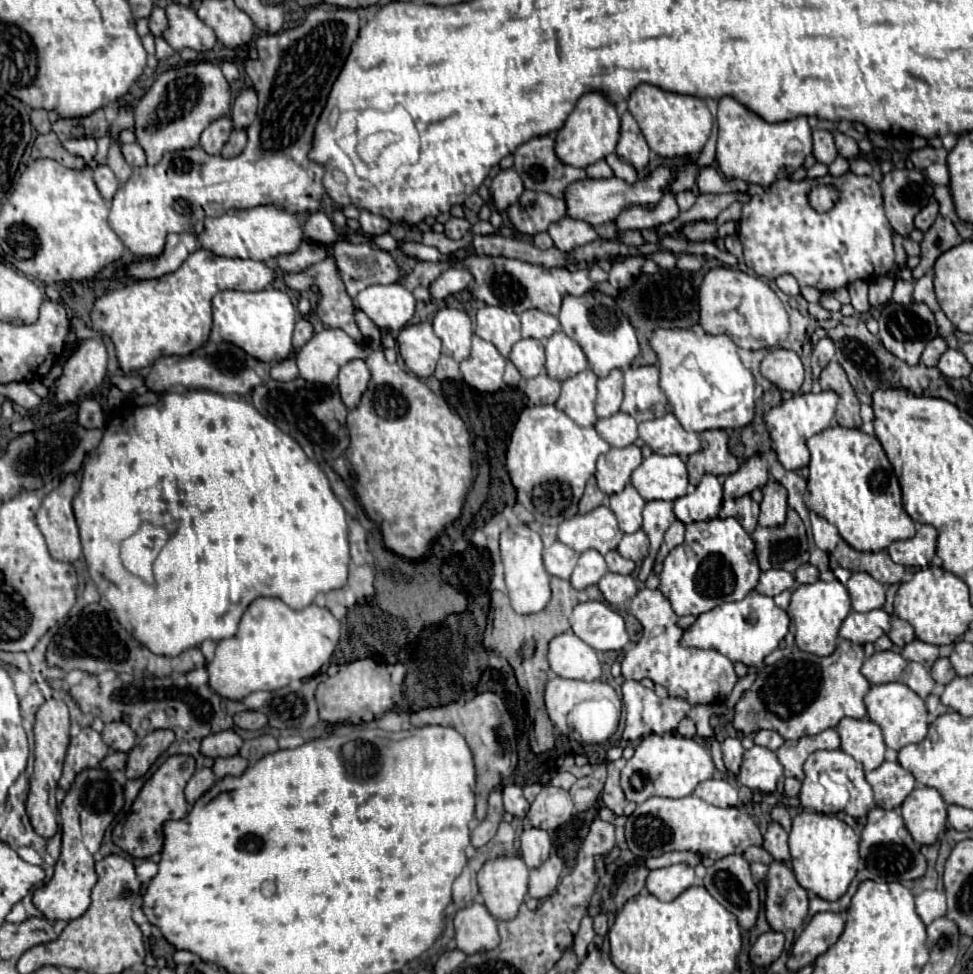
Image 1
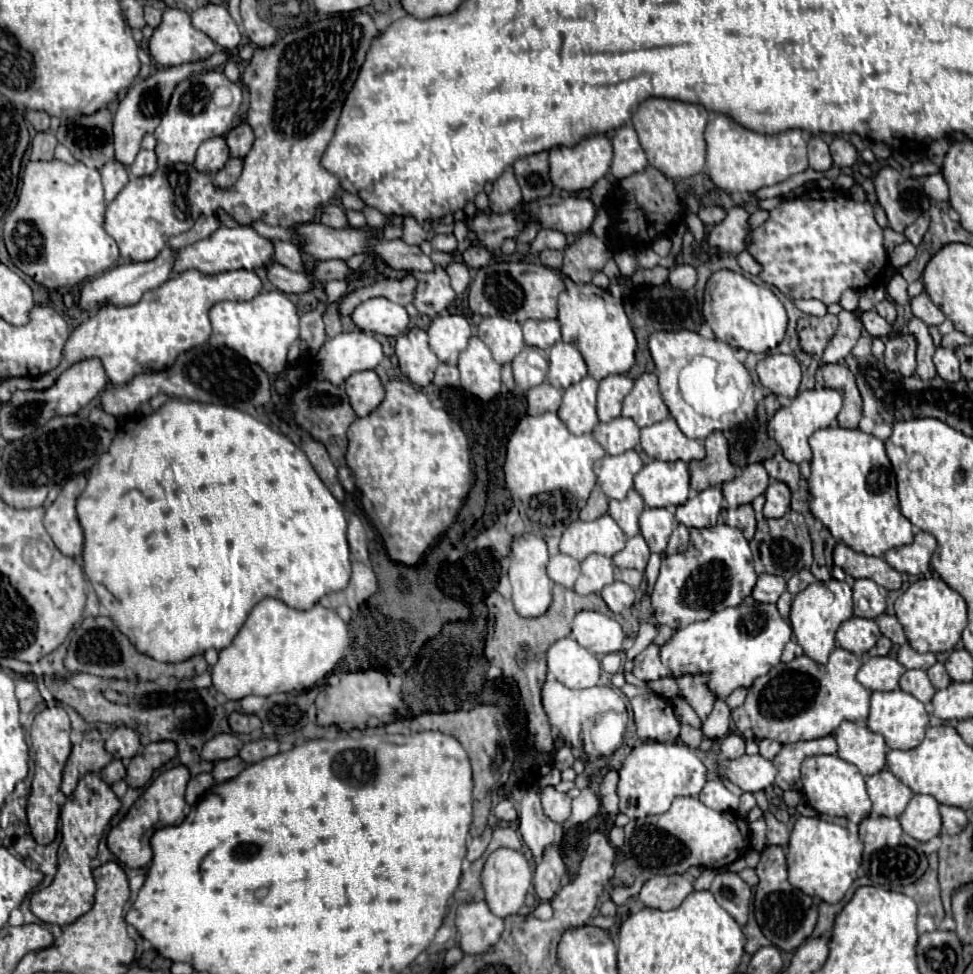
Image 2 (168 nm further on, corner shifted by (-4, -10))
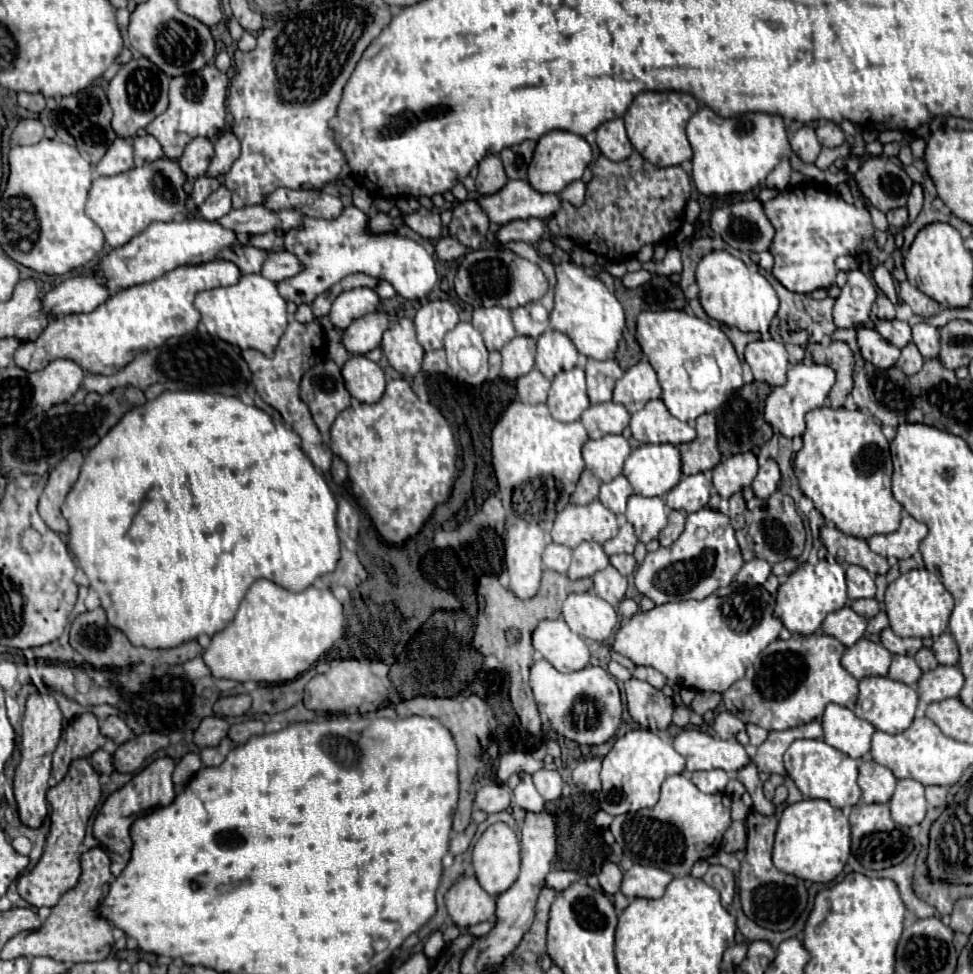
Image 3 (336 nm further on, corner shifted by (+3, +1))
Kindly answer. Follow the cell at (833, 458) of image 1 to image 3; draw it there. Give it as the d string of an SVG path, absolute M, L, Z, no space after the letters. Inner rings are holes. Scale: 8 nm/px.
M818 407L806 415L806 431L802 435L804 447L796 453L794 471L800 481L802 493L814 501L814 507L824 515L826 521L832 521L842 533L852 537L868 539L880 533L894 533L900 525L902 505L892 497L890 491L890 475L892 475L892 461L888 439L882 435L880 425L876 419L864 411L848 411L848 409L830 409Z

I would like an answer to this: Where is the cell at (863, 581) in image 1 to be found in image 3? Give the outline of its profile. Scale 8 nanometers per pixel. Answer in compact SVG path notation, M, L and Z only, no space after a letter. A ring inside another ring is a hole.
M846 565L846 583L848 583L848 599L866 599L876 595L876 585L870 573L858 565Z

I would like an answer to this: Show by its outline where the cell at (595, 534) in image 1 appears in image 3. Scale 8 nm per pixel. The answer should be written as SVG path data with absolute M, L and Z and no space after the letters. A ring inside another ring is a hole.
M592 501L588 505L566 505L554 521L550 531L552 541L576 547L582 541L596 541L604 543L618 533L616 515L604 507L600 501Z

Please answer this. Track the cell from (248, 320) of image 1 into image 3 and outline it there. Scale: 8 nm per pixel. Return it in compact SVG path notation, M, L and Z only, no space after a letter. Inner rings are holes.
M242 275L236 285L198 293L196 309L202 313L202 321L210 335L230 345L238 345L240 349L256 349L266 357L272 357L288 325L286 299L280 297L276 283L262 275Z

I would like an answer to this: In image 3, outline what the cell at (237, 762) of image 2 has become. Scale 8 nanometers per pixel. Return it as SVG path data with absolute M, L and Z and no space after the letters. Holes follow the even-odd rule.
M206 747L206 749L202 749L200 757L202 757L204 767L214 767L214 765L220 765L220 763L224 761L224 753L222 753L220 749L216 749L216 747Z

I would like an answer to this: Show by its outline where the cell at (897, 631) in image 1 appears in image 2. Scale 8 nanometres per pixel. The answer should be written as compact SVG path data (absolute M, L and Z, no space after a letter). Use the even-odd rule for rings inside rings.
M881 614L881 616L877 616L877 624L879 624L883 636L887 636L893 644L899 644L899 646L901 646L901 644L907 642L907 638L905 638L905 634L903 634L903 628L901 628L901 624L897 622L895 616Z

